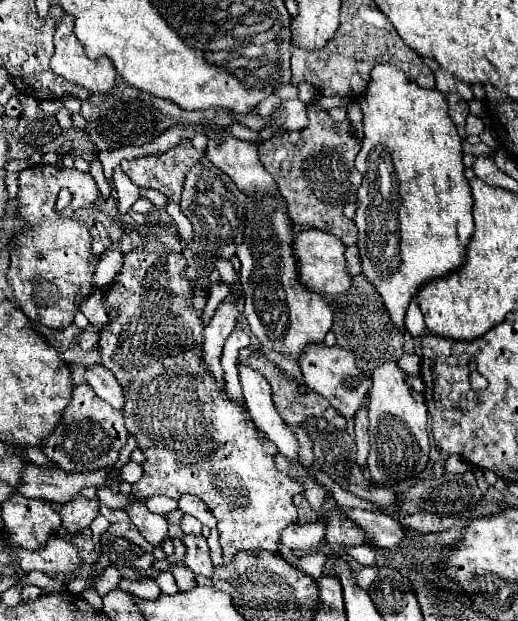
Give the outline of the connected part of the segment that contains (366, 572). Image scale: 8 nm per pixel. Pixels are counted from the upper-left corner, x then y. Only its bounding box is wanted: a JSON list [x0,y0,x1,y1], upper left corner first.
[354,566,378,590]

